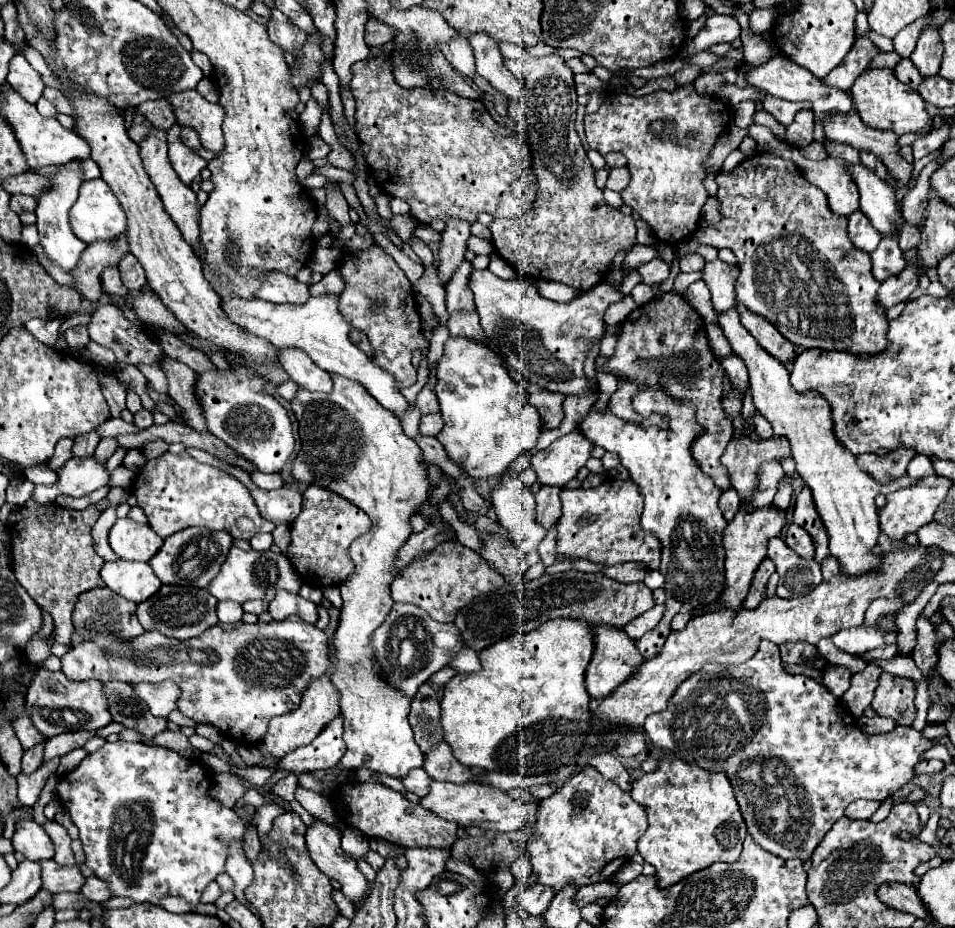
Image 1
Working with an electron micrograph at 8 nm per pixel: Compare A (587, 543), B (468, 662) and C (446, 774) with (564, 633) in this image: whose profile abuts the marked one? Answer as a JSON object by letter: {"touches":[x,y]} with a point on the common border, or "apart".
{"A":"apart","B":{"touches":[474,671]},"C":{"touches":[456,757]}}

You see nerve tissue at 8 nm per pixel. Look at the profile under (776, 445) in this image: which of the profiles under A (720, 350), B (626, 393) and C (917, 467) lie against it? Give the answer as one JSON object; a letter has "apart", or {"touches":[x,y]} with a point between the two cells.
{"A":"apart","B":{"touches":[725,464]},"C":"apart"}

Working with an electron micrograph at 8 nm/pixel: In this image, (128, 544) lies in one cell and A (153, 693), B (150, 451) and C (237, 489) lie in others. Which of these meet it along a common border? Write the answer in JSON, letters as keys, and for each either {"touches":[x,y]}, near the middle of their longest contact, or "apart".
{"A":"apart","B":"apart","C":{"touches":[154,531]}}

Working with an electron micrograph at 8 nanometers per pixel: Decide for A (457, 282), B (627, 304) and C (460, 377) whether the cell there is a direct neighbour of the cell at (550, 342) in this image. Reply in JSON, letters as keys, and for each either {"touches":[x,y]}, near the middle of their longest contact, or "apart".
{"A":{"touches":[470,289]},"B":{"touches":[607,308]},"C":{"touches":[500,354]}}

